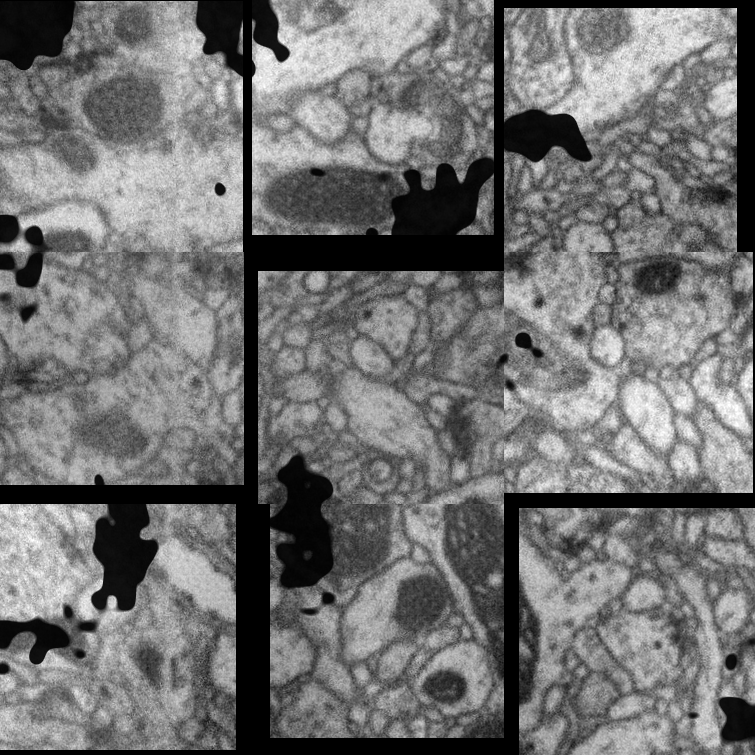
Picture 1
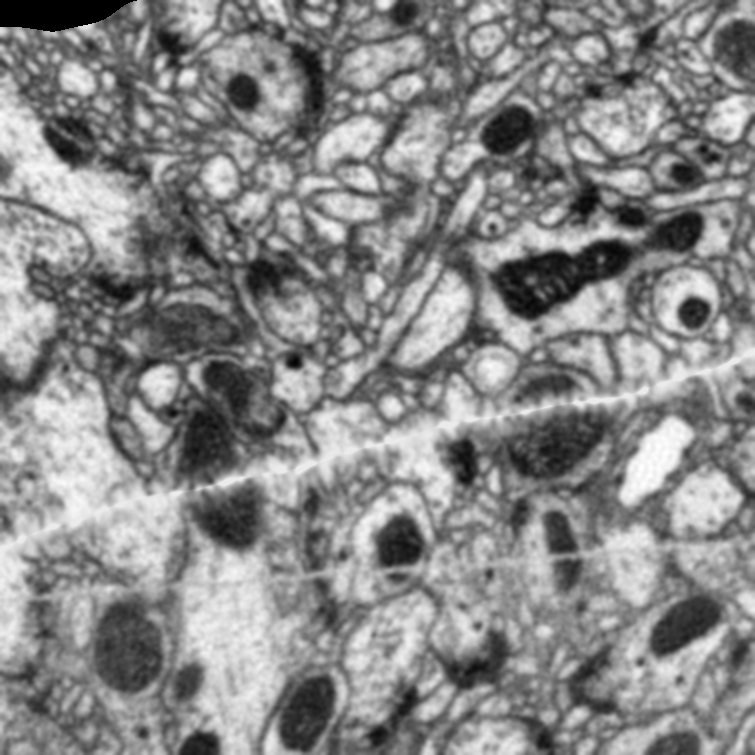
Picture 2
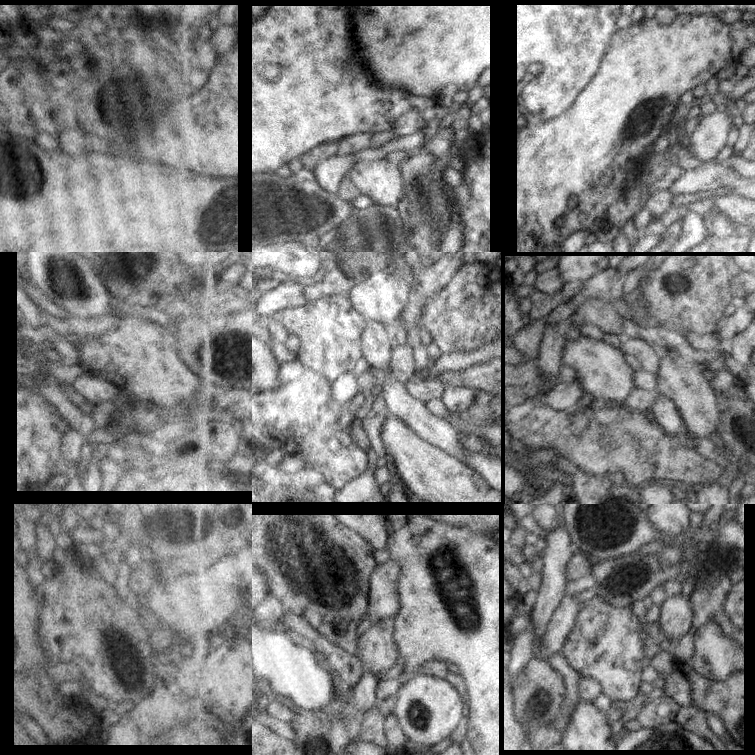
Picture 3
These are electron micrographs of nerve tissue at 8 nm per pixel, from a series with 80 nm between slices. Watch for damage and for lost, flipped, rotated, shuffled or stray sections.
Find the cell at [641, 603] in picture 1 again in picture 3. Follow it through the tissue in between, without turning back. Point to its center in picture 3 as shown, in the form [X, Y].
[562, 623]

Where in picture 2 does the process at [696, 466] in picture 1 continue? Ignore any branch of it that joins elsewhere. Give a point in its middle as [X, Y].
[408, 85]

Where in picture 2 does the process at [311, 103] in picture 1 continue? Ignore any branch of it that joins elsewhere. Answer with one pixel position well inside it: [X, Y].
[155, 433]

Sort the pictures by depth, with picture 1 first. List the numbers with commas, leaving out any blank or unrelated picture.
1, 2, 3

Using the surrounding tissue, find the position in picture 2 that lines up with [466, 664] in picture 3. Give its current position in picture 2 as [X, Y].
[638, 264]

